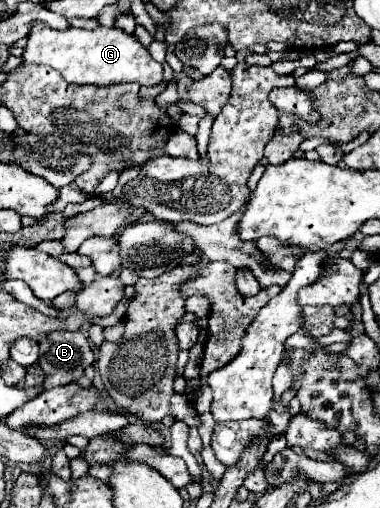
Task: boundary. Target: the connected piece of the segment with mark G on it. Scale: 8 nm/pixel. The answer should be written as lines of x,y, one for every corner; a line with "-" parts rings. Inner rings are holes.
36,21
28,45
22,55
24,65
44,63
62,73
68,83
76,85
112,85
122,81
136,81
140,85
152,87
162,83
162,65
152,59
150,51
132,35
120,27
96,27
96,29
64,29
56,31
42,21

